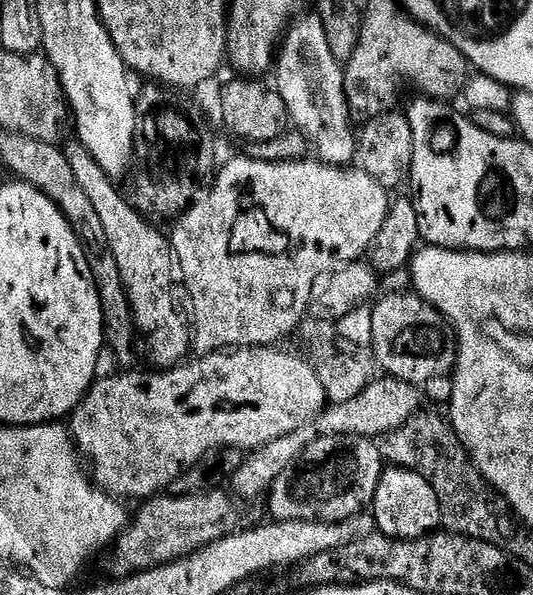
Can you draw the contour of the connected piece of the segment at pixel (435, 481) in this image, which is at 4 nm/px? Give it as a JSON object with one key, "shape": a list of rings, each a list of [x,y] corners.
{"shape":[[[420,414],[399,430],[389,431],[376,440],[384,462],[419,473],[429,480],[439,497],[442,526],[449,532],[472,539],[491,541],[497,531],[497,519],[491,514],[490,490],[469,460],[465,447],[446,418]]]}

